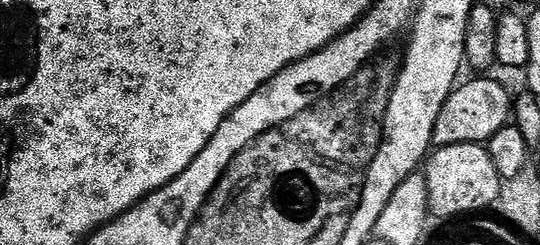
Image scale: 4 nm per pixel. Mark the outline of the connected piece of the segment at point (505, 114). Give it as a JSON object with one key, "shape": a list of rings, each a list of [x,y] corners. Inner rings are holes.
{"shape":[[[488,75],[477,77],[480,77],[477,81],[468,81],[465,85],[460,83],[453,88],[434,123],[433,146],[487,143],[496,132],[509,124],[513,116],[513,94],[508,94],[502,82],[491,81]]]}

